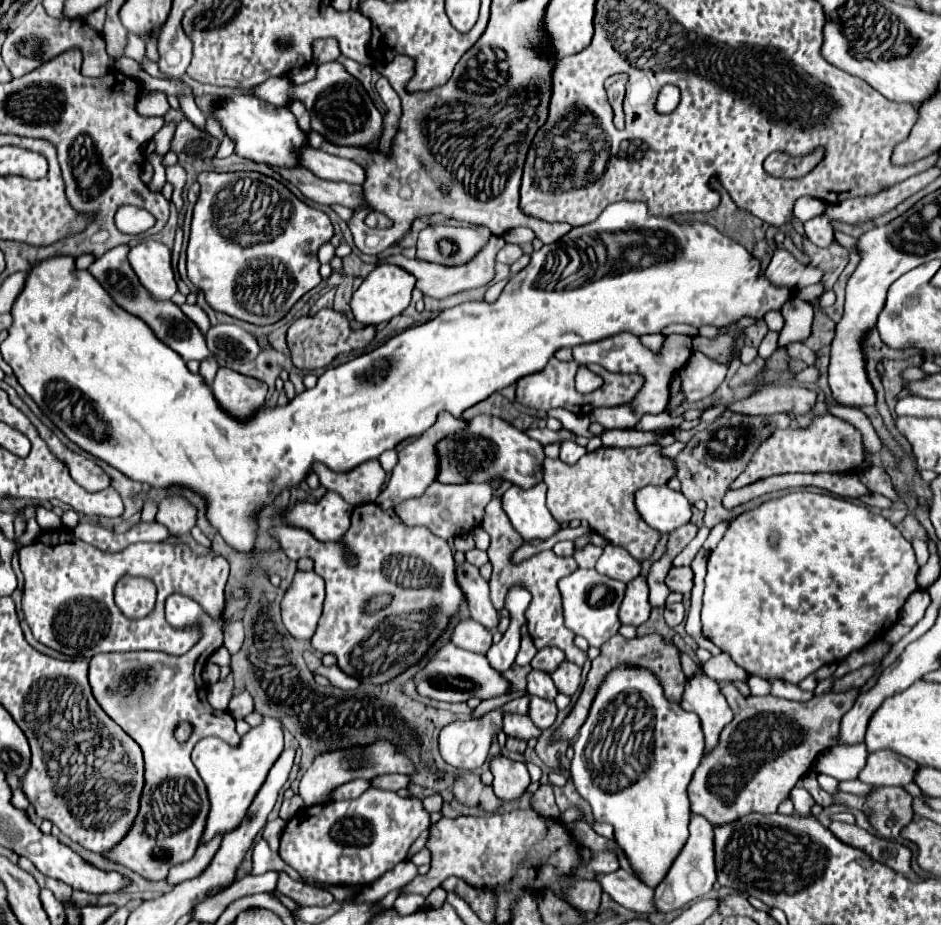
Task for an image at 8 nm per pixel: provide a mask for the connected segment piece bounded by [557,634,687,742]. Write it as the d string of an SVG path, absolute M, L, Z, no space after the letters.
M615 634L613 638L609 638L609 640L601 646L601 654L591 662L591 670L589 670L587 682L585 682L585 686L583 686L583 692L581 692L581 696L577 698L577 702L575 702L571 714L565 718L565 722L563 722L563 724L559 726L559 730L557 730L557 736L559 736L559 738L565 738L567 742L573 740L573 736L577 734L577 730L581 728L581 724L583 724L585 718L587 718L587 712L589 712L589 706L591 706L591 702L593 702L593 696L595 696L595 692L597 692L599 682L603 680L603 676L605 676L611 668L615 668L617 664L623 664L623 662L629 662L629 664L635 664L635 666L647 666L649 670L653 670L653 672L659 676L659 680L661 680L661 684L663 684L663 688L665 688L665 696L667 696L671 702L679 702L679 698L683 698L683 686L685 686L687 678L685 678L683 668L681 668L681 652L679 652L677 646L669 644L669 642L667 642L663 636L659 636L659 634L637 636L637 638L631 638L631 640L625 640L621 634Z

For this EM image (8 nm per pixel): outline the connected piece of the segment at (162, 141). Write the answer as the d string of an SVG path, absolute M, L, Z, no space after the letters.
M167 122L167 124L153 136L155 152L157 152L157 154L167 154L167 152L169 152L169 144L171 144L173 132L175 132L175 122Z

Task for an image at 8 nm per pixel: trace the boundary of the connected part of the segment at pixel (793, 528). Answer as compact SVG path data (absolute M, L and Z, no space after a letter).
M791 492L775 500L767 500L759 504L757 508L739 514L731 524L723 540L717 544L717 548L709 554L707 562L707 576L705 576L705 594L703 594L703 610L701 610L701 624L703 624L703 634L719 646L723 652L729 652L731 658L745 668L749 674L761 676L763 680L789 680L797 684L817 668L831 664L831 662L841 662L847 654L863 648L877 636L881 636L885 630L889 630L893 624L899 620L899 612L911 592L917 590L917 560L915 560L915 550L909 540L903 538L903 534L881 514L873 514L867 506L863 504L853 504L851 500L837 498L831 494L819 494L819 492Z

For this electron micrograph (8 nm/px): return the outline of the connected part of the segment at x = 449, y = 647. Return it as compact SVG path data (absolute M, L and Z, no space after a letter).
M445 644L431 656L427 666L415 676L415 684L421 696L445 702L467 702L471 696L485 700L511 694L511 682L503 674L493 670L483 654L473 654L453 644Z

